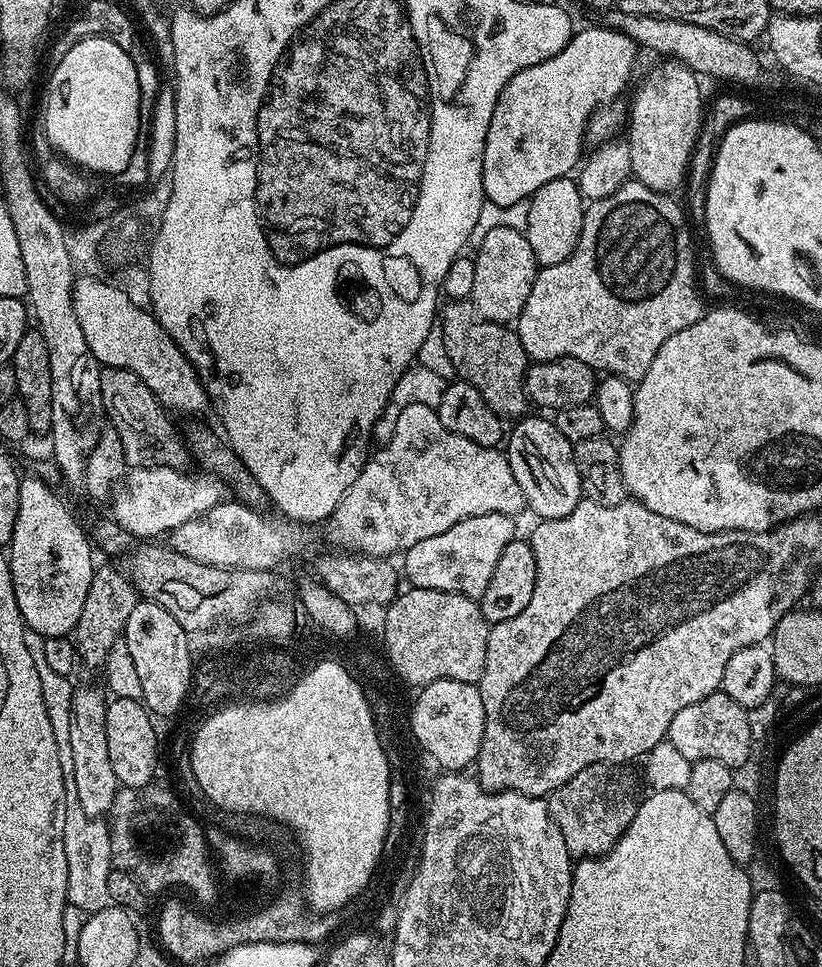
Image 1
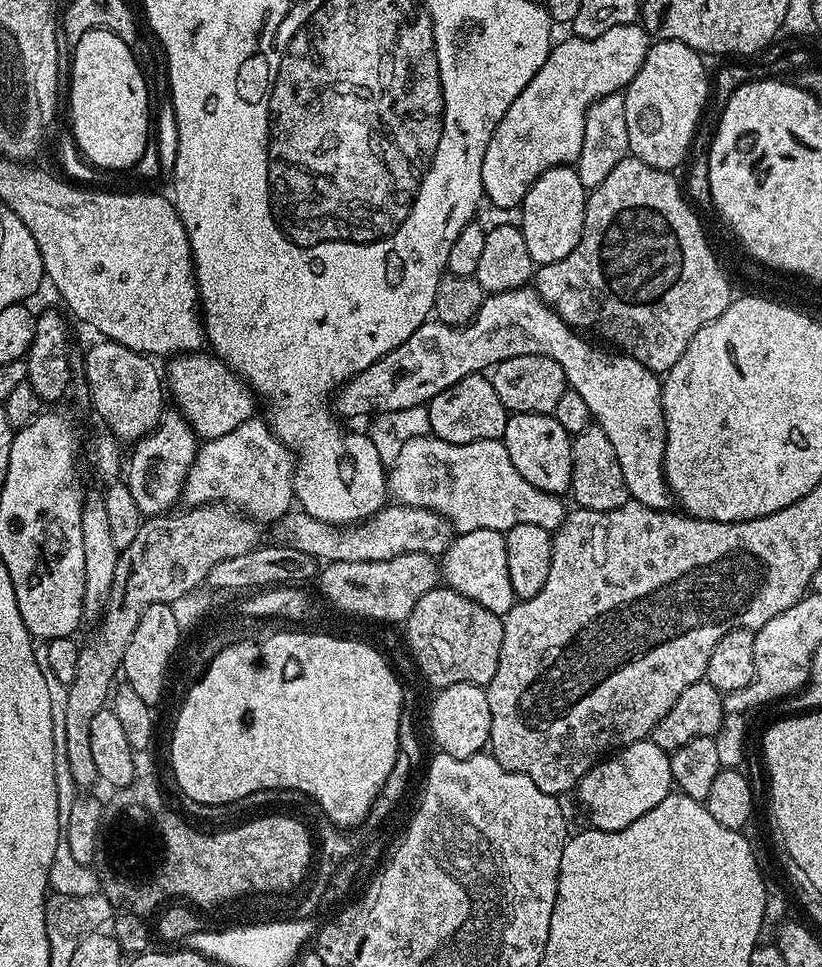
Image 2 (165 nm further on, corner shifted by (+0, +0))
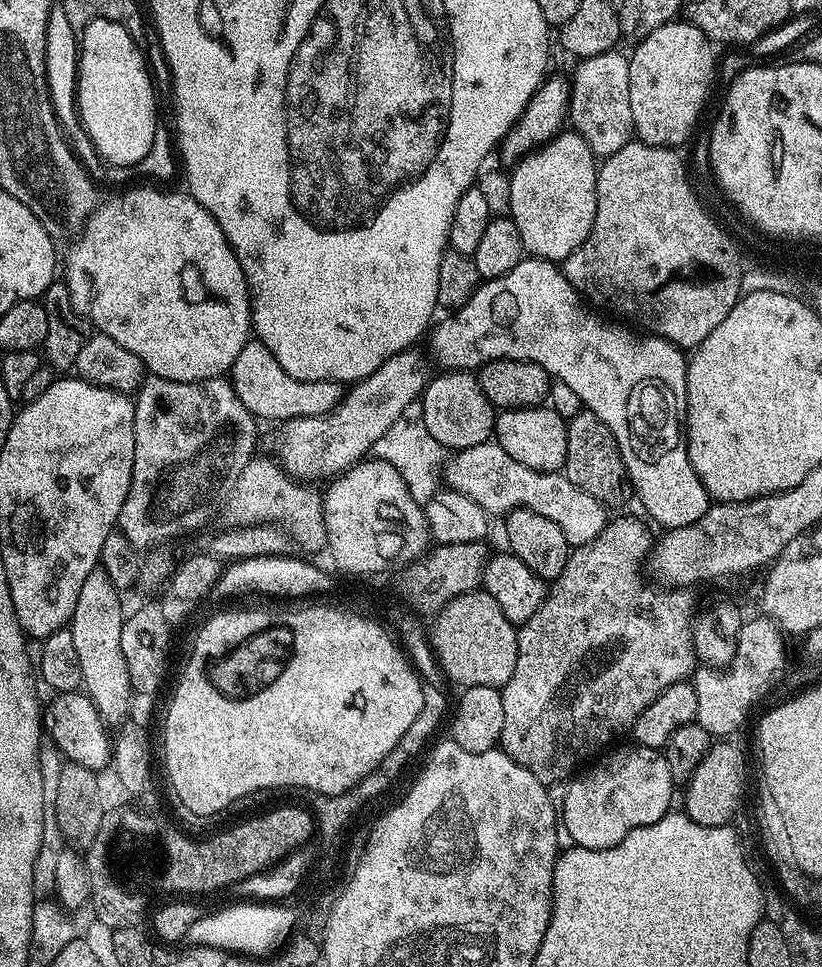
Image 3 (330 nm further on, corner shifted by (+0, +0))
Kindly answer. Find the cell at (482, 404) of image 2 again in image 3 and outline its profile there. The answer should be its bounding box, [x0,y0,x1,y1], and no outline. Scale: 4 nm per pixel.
[420,370,498,450]

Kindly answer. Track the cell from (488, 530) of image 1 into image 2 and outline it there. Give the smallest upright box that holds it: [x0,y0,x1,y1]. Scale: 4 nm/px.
[438,530,517,618]

